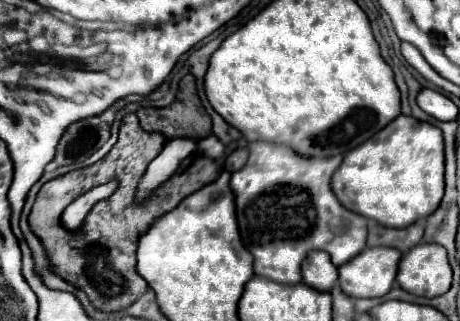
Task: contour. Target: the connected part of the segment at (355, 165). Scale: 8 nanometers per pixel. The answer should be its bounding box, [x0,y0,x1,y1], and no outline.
[332,116,444,228]

